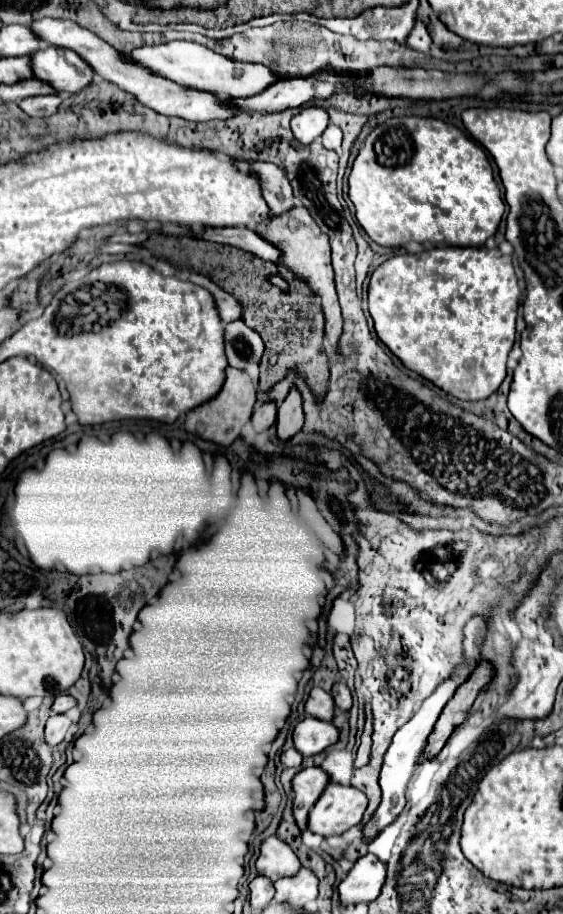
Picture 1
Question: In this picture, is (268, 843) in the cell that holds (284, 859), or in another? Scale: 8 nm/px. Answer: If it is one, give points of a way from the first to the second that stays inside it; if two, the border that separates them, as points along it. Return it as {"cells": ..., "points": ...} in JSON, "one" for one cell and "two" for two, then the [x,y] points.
{"cells":"one","points":[[273,856]]}

